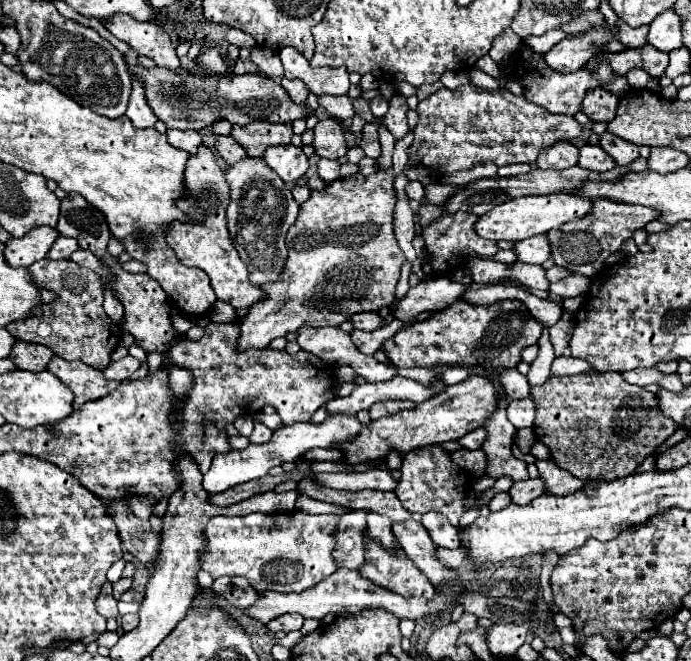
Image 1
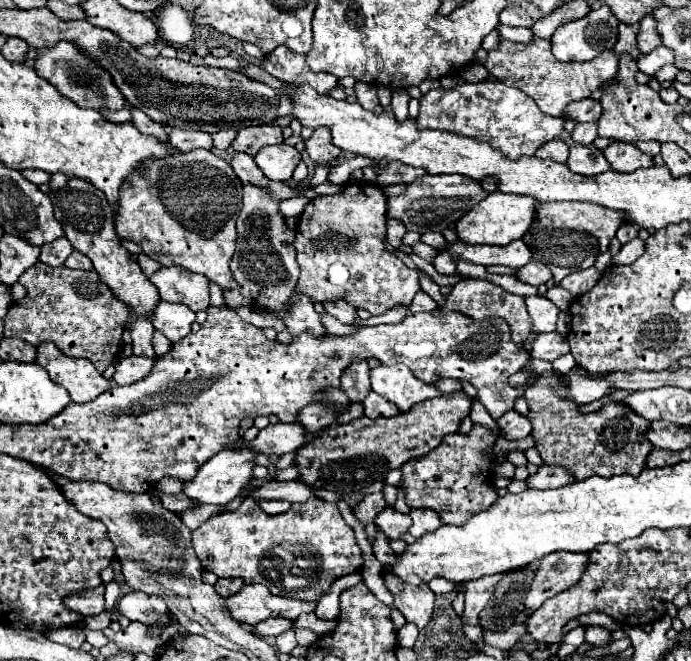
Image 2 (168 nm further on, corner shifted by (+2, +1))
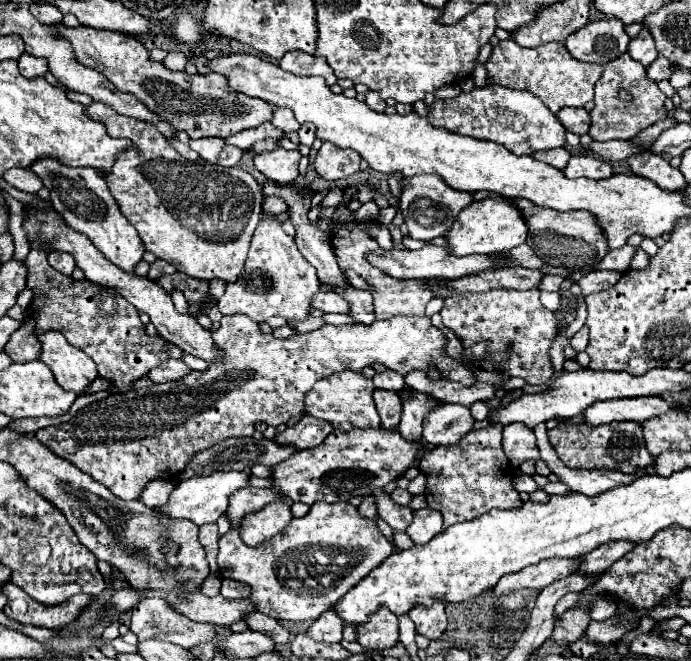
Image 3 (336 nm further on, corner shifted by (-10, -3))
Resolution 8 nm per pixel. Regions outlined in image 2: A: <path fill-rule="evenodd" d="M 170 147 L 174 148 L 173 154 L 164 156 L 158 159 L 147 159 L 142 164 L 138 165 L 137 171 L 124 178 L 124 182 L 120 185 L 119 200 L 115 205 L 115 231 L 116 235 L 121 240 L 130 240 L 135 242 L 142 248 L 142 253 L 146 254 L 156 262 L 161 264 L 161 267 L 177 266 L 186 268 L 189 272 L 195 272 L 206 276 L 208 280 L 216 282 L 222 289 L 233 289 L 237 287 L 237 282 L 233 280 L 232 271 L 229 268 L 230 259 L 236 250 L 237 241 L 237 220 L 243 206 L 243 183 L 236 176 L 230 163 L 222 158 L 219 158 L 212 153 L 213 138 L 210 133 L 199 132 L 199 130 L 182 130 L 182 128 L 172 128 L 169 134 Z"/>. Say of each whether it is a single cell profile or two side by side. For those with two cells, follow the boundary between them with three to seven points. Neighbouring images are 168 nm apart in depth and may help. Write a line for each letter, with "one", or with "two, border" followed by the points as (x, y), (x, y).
A: two, border (174, 149), (188, 151), (194, 148), (203, 148), (209, 150)

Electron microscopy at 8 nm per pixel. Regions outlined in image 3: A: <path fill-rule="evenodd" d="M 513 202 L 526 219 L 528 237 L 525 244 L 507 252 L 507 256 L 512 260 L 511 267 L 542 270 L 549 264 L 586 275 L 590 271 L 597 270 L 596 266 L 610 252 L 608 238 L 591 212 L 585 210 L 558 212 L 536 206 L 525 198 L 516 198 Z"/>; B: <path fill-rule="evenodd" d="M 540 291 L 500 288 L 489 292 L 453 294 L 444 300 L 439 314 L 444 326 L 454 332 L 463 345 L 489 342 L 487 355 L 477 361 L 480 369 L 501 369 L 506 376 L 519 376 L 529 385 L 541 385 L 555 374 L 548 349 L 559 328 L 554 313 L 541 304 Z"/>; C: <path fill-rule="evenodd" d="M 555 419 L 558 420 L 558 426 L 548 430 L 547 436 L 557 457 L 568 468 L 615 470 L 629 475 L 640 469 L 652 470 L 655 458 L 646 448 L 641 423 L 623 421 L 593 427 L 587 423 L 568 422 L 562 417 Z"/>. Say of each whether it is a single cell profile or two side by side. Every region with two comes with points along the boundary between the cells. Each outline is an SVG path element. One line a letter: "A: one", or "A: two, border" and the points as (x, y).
A: two, border (525, 244), (536, 254), (545, 264)
B: one
C: one

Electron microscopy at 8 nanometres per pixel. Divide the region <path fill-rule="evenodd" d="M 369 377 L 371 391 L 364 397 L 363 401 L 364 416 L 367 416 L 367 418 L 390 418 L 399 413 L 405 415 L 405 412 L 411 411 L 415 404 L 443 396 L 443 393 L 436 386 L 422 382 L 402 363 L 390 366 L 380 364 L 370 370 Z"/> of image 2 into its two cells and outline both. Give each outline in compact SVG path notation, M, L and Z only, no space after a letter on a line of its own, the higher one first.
M405 364L376 366L370 370L371 391L374 391L393 404L400 415L411 411L415 404L443 396L436 386L422 382Z
M370 391L363 401L364 416L371 419L390 418L399 414L396 404L374 391Z

